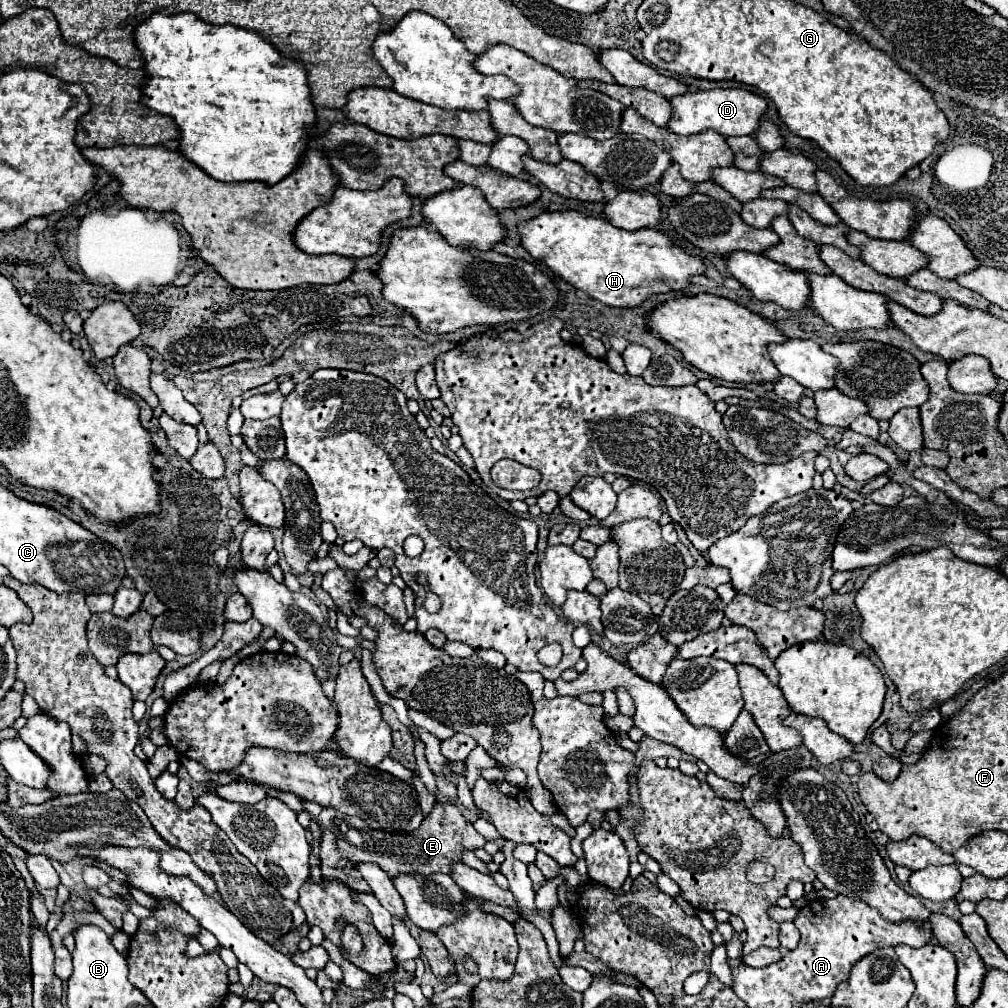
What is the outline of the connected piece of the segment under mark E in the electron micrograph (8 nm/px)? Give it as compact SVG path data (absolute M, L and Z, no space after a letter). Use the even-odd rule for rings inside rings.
M437 802L433 812L421 822L419 830L403 836L393 836L381 830L373 830L365 826L361 818L349 818L345 814L339 814L339 810L323 808L321 814L313 816L313 820L327 832L337 836L337 846L343 858L351 862L373 862L379 864L391 878L403 872L409 874L433 874L443 872L449 874L451 862L461 860L461 850L469 848L475 850L479 846L485 846L485 838L473 828L471 822L463 818L463 814L455 808L453 802Z

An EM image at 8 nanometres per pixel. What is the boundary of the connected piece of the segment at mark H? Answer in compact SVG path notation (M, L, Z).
M575 210L543 212L519 222L517 232L523 248L537 262L549 266L559 278L607 306L639 306L651 294L681 290L689 284L689 276L705 272L705 264L699 258L683 252L657 230L627 232L603 218L589 218Z

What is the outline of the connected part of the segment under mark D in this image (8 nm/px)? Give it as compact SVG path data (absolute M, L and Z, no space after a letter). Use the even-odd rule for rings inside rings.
M715 88L715 90L697 90L685 92L669 100L673 108L673 116L665 128L673 130L675 134L689 136L701 130L715 130L723 136L745 136L757 130L759 118L767 108L767 102L749 90L743 88Z

